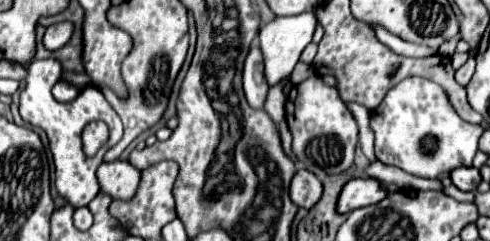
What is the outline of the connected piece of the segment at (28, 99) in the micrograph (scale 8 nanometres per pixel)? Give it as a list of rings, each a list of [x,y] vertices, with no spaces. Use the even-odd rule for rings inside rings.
[[[34,59],[28,69],[24,71],[24,79],[26,79],[26,87],[20,93],[20,115],[26,123],[36,125],[40,129],[46,131],[48,141],[50,141],[50,151],[54,157],[54,165],[56,165],[56,189],[58,193],[72,205],[72,207],[84,207],[88,205],[100,191],[98,187],[98,179],[96,179],[96,169],[100,163],[104,163],[104,153],[116,145],[122,139],[122,121],[120,117],[114,113],[114,109],[108,105],[104,93],[94,87],[88,85],[80,91],[80,95],[74,99],[74,103],[60,103],[54,99],[52,95],[52,87],[56,85],[56,81],[62,77],[62,65],[56,59]],[[90,121],[106,121],[110,127],[110,139],[108,143],[98,151],[96,157],[88,159],[82,151],[82,129],[90,123]]]

